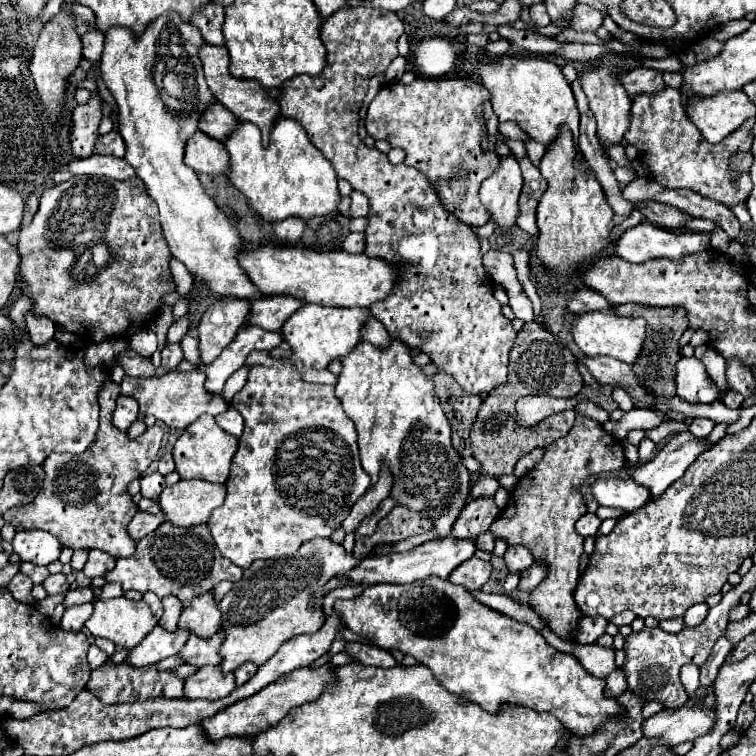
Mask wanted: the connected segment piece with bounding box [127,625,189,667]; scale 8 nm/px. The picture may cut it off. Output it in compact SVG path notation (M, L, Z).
M155 627L129 655L127 663L133 667L145 667L145 665L155 665L165 657L177 655L183 645L187 643L189 633L187 631L165 631L163 627Z

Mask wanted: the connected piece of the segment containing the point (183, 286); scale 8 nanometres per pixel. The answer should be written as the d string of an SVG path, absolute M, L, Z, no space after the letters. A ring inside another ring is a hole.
M172 256L170 260L170 269L176 284L176 291L179 295L184 296L190 293L193 288L194 279L184 264Z

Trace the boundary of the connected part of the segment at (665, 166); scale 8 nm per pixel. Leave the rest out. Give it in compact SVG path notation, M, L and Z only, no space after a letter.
M665 87L665 91L655 91L653 95L635 95L629 119L631 119L631 123L629 123L629 129L625 133L625 139L637 149L639 159L647 165L651 179L655 179L659 185L665 185L665 187L687 187L687 189L699 193L701 197L707 197L707 199L717 201L717 203L723 203L725 207L735 207L739 203L745 203L747 197L751 195L751 179L749 179L749 175L743 175L739 181L733 181L731 171L729 171L729 157L733 153L751 149L751 143L753 143L753 137L755 137L753 135L755 119L749 119L747 123L743 123L743 127L739 127L739 131L733 131L727 139L723 139L721 143L713 145L713 143L705 141L701 137L699 129L695 125L691 125L691 121L685 117L679 89L673 89L673 87Z

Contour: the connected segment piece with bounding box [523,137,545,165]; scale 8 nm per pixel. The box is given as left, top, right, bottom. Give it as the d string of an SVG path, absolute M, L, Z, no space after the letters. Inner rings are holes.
M527 137L527 141L525 141L523 145L525 145L525 149L527 149L529 159L531 159L535 165L539 165L539 161L541 161L541 157L543 157L543 151L545 151L545 145L539 143L539 141L535 141L533 137Z

